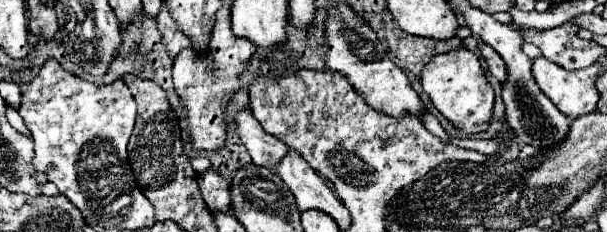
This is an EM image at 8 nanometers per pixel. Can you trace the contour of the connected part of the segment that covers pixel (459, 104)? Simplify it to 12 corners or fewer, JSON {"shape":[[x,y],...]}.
{"shape":[[459,47],[431,57],[421,85],[465,133],[487,127],[493,87]]}

